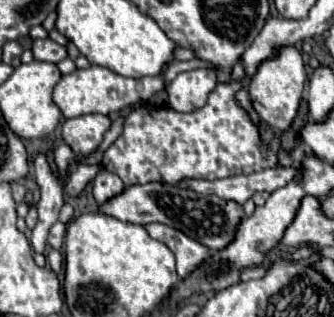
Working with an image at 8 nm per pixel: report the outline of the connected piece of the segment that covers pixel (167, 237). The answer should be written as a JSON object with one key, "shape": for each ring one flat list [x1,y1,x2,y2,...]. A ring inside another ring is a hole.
{"shape":[[148,223,144,229,152,239,166,243,168,249,176,255,176,271,180,277,186,277,194,267,198,267,210,255,208,247,164,223]]}

